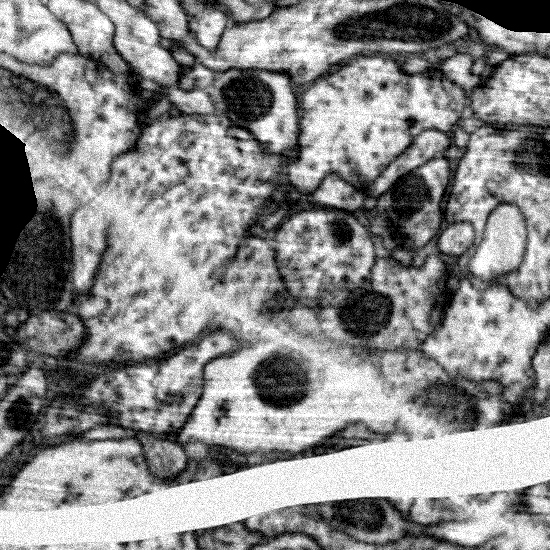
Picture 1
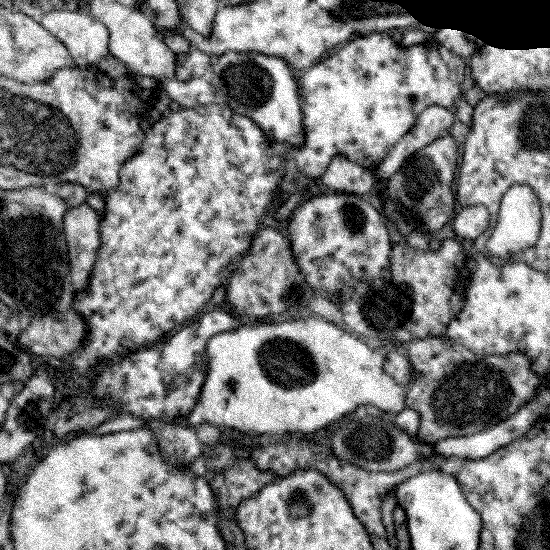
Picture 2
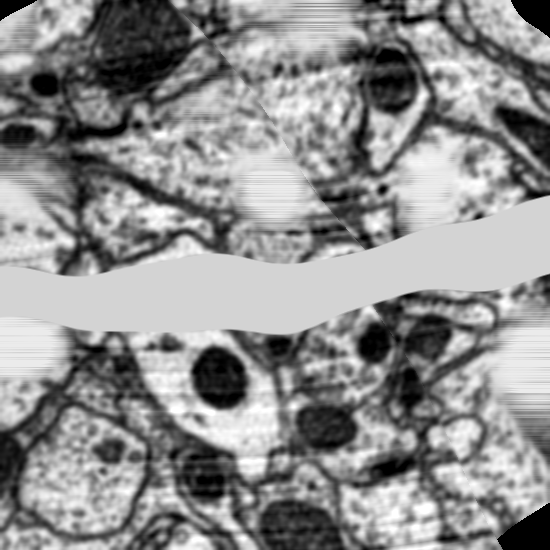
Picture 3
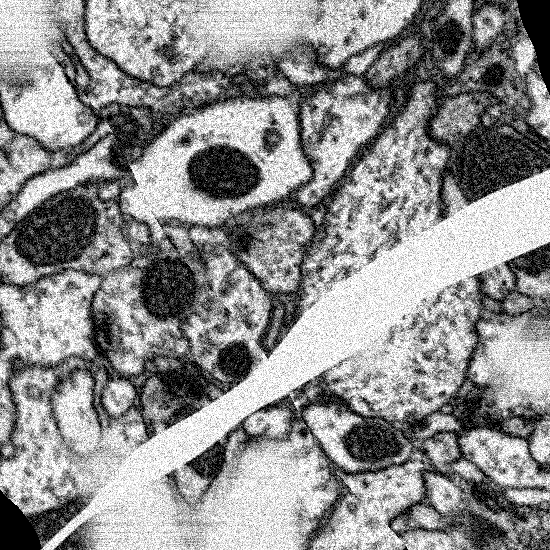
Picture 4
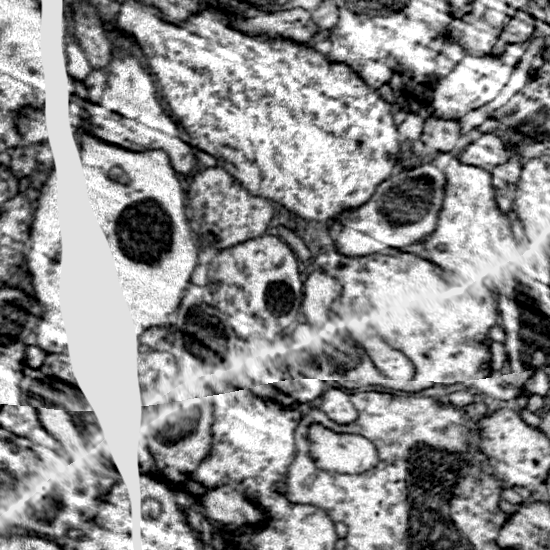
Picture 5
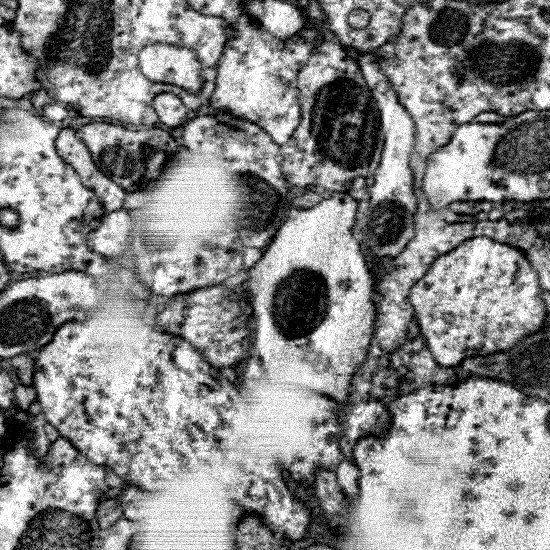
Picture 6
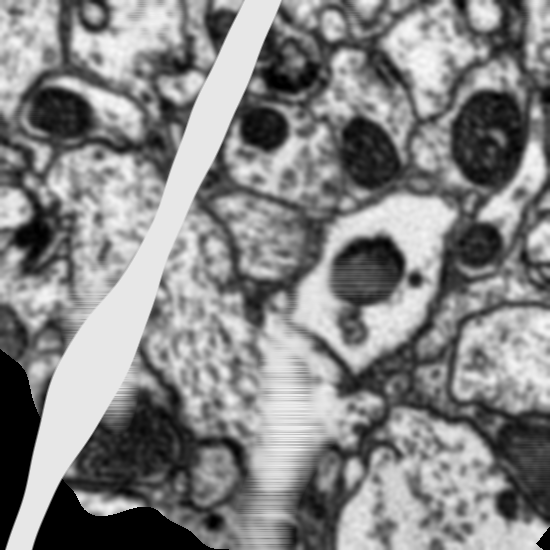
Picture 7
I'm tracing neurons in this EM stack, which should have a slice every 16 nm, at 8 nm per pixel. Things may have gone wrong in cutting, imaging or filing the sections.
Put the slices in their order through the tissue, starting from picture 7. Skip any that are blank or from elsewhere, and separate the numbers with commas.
7, 6, 5, 4, 3, 2, 1

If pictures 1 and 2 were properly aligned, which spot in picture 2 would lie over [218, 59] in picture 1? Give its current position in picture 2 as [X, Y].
[213, 42]

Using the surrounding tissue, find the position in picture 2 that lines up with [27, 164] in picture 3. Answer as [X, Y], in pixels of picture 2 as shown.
[58, 425]

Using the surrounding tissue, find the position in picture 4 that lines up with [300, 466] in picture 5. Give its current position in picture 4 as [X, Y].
[43, 376]

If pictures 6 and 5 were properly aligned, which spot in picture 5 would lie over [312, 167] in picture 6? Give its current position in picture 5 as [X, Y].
[147, 370]

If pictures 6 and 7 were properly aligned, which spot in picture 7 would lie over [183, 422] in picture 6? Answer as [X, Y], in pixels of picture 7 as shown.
[212, 324]

